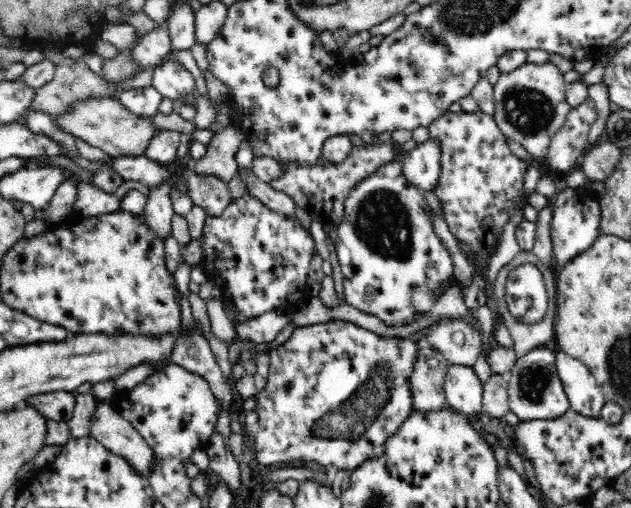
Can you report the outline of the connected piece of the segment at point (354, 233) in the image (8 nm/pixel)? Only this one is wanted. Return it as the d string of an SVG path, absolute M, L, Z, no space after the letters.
M401 154L389 163L385 163L377 172L374 172L371 177L361 181L351 192L347 195L345 203L345 222L339 226L337 233L339 234L335 242L335 249L338 257L338 262L341 266L341 272L345 276L345 296L346 304L353 305L356 309L368 313L372 316L377 316L381 320L391 325L406 324L410 322L417 314L426 314L431 311L431 307L439 301L439 296L435 294L435 288L444 280L447 279L453 272L453 261L447 251L445 244L436 235L433 222L431 219L430 208L427 202L423 200L423 191L413 188L409 185L409 181L405 180L401 174Z

